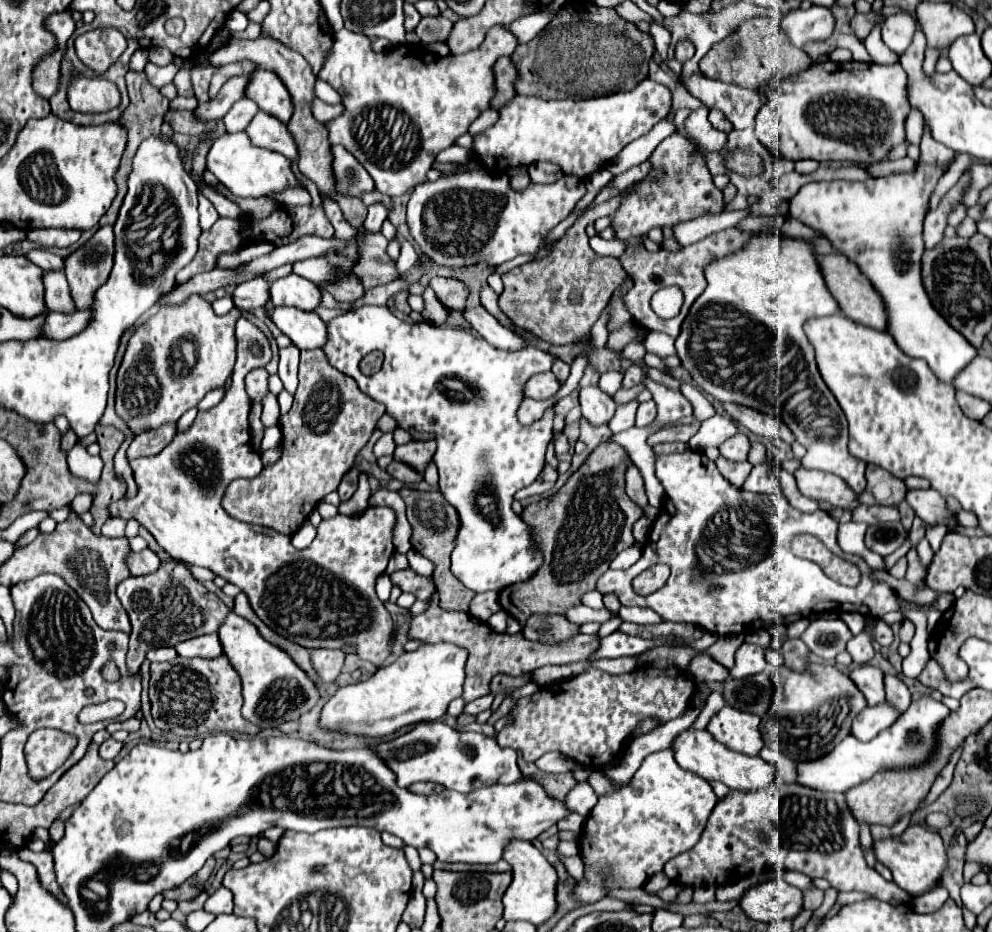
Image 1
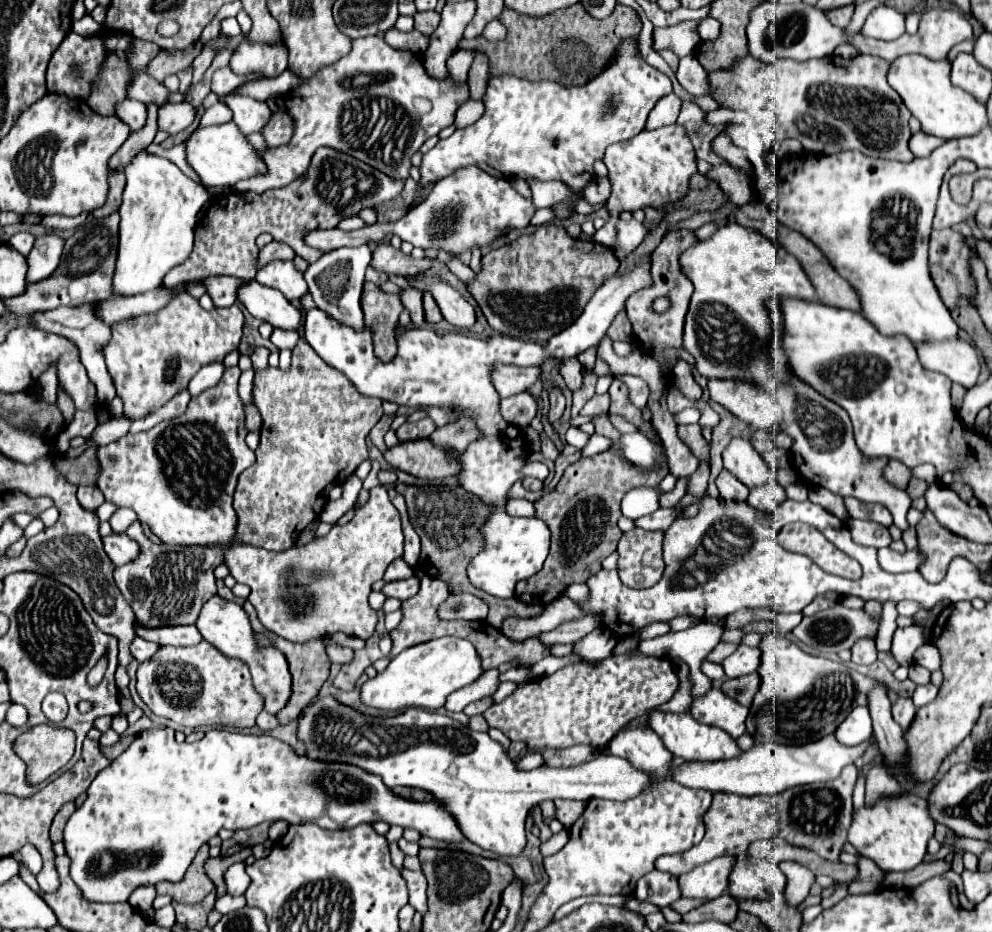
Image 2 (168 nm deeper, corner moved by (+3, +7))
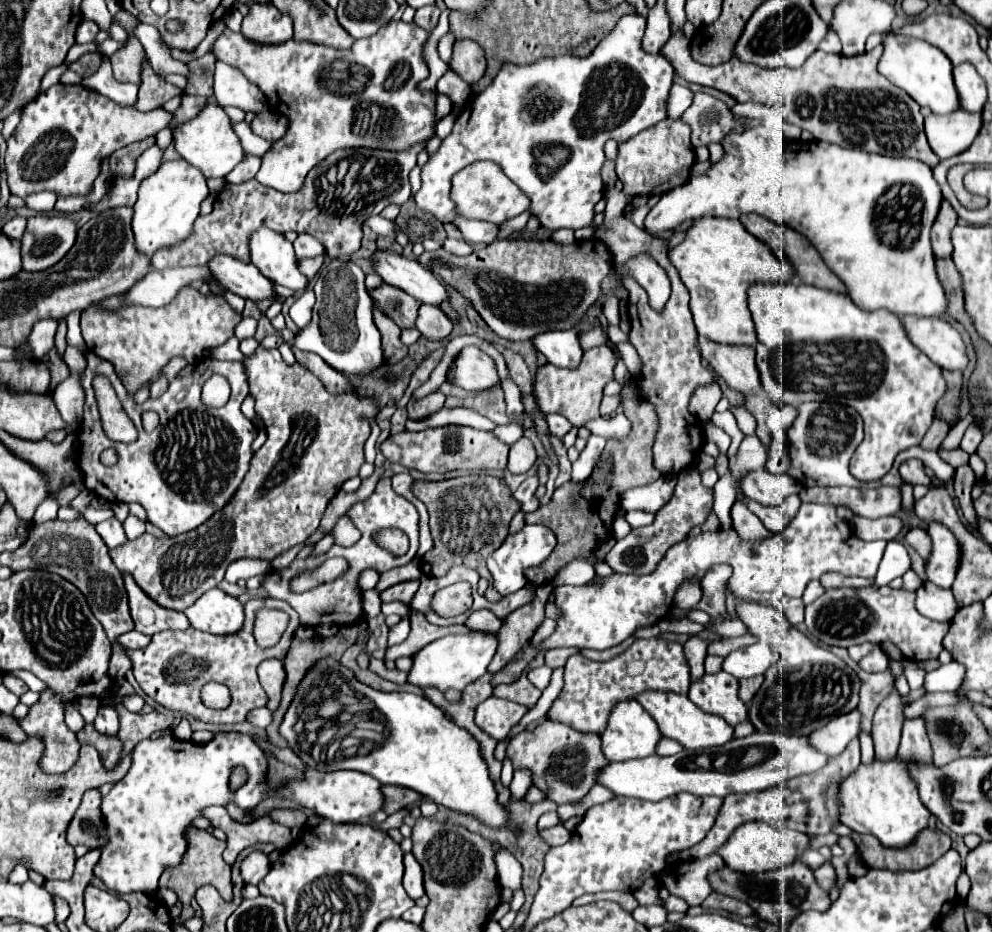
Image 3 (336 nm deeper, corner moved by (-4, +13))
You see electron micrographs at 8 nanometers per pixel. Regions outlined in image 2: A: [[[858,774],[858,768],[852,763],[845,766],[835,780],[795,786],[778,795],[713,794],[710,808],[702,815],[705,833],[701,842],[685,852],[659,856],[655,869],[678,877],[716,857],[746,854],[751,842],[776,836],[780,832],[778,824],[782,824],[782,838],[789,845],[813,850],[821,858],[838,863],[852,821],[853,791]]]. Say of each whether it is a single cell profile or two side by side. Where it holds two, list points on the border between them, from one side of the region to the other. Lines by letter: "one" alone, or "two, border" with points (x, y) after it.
A: one

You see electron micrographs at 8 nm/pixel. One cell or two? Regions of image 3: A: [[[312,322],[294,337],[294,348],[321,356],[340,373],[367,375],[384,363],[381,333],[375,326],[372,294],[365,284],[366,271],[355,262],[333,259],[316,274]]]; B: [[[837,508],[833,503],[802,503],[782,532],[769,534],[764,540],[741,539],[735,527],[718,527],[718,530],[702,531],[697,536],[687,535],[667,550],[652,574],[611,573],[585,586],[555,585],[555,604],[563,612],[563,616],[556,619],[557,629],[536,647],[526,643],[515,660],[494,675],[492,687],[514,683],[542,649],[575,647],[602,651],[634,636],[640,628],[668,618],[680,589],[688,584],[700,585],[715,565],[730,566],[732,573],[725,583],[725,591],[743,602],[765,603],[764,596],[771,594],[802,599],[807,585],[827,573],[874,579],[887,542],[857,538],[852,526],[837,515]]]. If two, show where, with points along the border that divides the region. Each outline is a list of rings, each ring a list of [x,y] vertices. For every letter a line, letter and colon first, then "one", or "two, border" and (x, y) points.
A: one
B: one

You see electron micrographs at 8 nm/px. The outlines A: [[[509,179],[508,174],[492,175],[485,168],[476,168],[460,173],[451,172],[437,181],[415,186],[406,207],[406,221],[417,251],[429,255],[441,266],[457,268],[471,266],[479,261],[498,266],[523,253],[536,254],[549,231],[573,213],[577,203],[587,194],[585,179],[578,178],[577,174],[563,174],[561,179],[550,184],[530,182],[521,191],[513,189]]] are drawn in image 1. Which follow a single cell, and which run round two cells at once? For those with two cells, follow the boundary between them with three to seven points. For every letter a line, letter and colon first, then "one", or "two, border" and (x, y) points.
A: one

